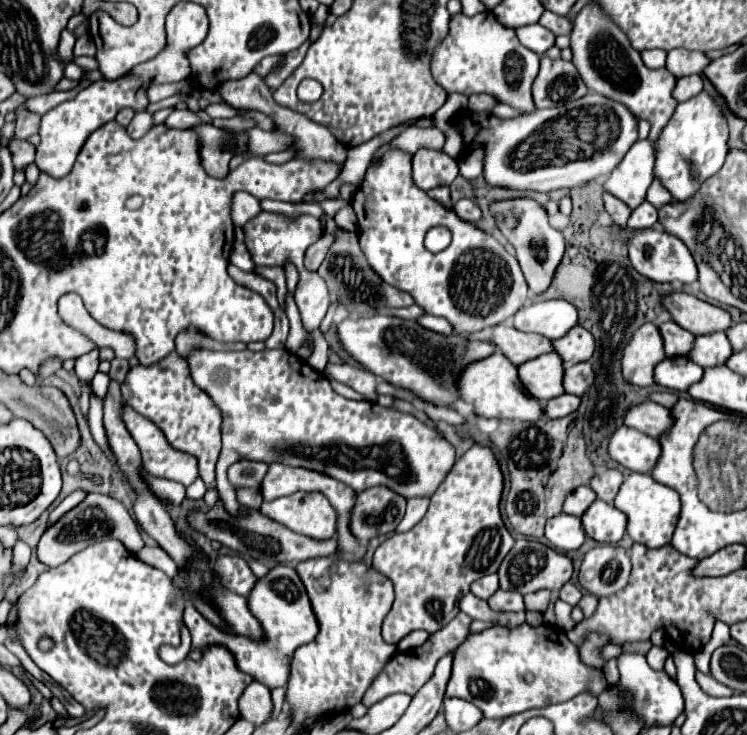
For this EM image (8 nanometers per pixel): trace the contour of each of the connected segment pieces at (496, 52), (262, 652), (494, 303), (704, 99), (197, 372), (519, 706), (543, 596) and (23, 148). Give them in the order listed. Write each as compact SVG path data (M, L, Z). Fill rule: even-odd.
M492 12L476 16L454 14L450 18L448 36L432 52L430 72L446 92L460 92L466 96L488 94L498 102L516 108L520 114L530 114L536 110L530 88L538 74L538 62L540 56L524 48L516 40L516 32L504 28Z
M278 564L278 566L270 568L270 572L266 576L258 578L248 596L248 610L262 626L262 640L252 642L246 636L238 636L232 632L228 634L228 632L220 630L218 626L214 628L214 624L208 622L196 608L188 606L184 610L184 622L190 630L192 639L188 657L192 660L200 660L200 656L203 656L203 648L210 644L222 644L234 652L234 658L242 672L258 678L270 690L278 688L278 686L286 686L294 650L302 644L312 642L314 636L318 634L316 616L312 612L308 594L304 590L304 584L302 584L300 576L296 574L296 570L286 564Z
M386 152L378 164L372 164L366 172L362 186L356 190L352 200L354 212L358 216L360 226L360 250L364 252L368 266L384 280L386 284L412 294L414 302L426 312L434 316L444 316L458 336L468 336L478 330L502 324L510 320L510 316L520 310L528 300L528 286L524 284L524 276L520 272L518 260L504 250L504 246L482 232L470 222L460 220L452 210L434 202L424 190L412 184L412 156L406 152ZM432 226L446 226L452 232L452 244L442 250L442 254L432 254L424 248L424 234Z
M700 92L698 96L676 106L672 118L662 128L658 140L652 142L654 178L662 182L662 186L672 194L676 202L692 198L700 190L704 180L708 180L722 168L728 152L726 140L728 126L718 102L706 92Z
M196 348L188 354L186 358L188 366L190 366L190 374L192 374L192 380L194 384L206 392L210 396L210 400L216 404L216 408L222 412L222 452L220 452L220 458L216 462L216 482L218 482L218 494L220 494L220 500L226 508L228 514L236 516L238 514L238 500L236 496L228 494L228 478L226 478L226 470L238 462L238 460L256 460L256 462L264 462L264 464L286 464L286 466L294 466L294 468L308 468L308 470L314 470L314 472L320 472L320 474L326 474L326 476L332 476L334 480L338 482L344 482L346 486L350 486L352 490L364 490L364 488L370 488L370 486L376 486L376 484L384 484L388 488L392 488L394 492L402 494L404 498L412 498L412 496L432 496L432 492L440 486L440 482L444 480L444 476L450 472L452 464L456 462L454 458L454 448L452 444L448 444L442 436L438 436L430 426L426 426L424 422L420 422L416 416L412 414L406 414L406 412L398 412L398 410L388 410L388 408L382 408L378 406L376 402L354 402L354 400L348 400L340 394L336 394L328 382L328 378L322 374L322 372L316 372L314 368L308 366L306 360L302 360L300 356L288 352L288 350L262 350L262 352L252 352L252 350L244 350L244 352L214 352L214 350L202 350L202 348Z
M524 622L516 628L492 626L478 634L468 634L466 640L452 652L452 676L448 680L446 696L456 696L472 702L476 708L480 708L480 712L484 712L486 718L508 718L530 708L544 708L548 704L566 702L582 690L598 696L604 688L604 672L588 668L580 662L578 648L568 640L566 632L562 632L558 626L530 626Z
M538 590L534 594L523 596L526 611L534 611L543 614L551 600L550 590Z
M12 138L8 144L8 150L12 154L14 170L26 170L26 166L34 162L34 146L28 140Z

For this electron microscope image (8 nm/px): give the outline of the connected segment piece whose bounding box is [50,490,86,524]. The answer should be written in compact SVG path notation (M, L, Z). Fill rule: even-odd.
M78 490L78 492L74 492L74 494L70 494L68 498L64 498L64 500L60 502L60 506L58 506L58 508L56 508L54 512L52 512L52 516L50 516L50 524L54 524L54 522L56 522L56 520L58 520L58 518L60 518L62 514L64 514L64 512L68 512L68 510L72 510L72 508L74 508L74 506L76 506L76 504L78 504L78 502L80 502L80 500L84 498L84 496L86 496L86 492L82 492L82 490Z

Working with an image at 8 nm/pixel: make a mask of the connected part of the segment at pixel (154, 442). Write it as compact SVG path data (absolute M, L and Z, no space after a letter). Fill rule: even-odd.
M126 402L122 406L124 406L122 408L122 422L124 422L126 430L130 432L130 436L134 438L134 442L138 444L138 448L142 452L144 468L148 468L148 472L152 472L152 476L168 478L168 480L184 484L185 487L191 485L199 475L196 458L194 456L184 456L180 452L172 452L172 448L168 448L168 442L164 440L164 434L160 432L160 428L156 428L156 424L152 424L148 418L140 416Z

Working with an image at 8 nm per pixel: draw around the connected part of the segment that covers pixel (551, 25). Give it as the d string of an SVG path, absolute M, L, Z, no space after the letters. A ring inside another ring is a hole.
M548 10L540 16L538 22L540 22L544 28L548 28L550 32L554 32L556 36L558 36L558 34L570 34L570 28L572 28L572 22L570 22L566 16L556 16L556 14L548 12Z

